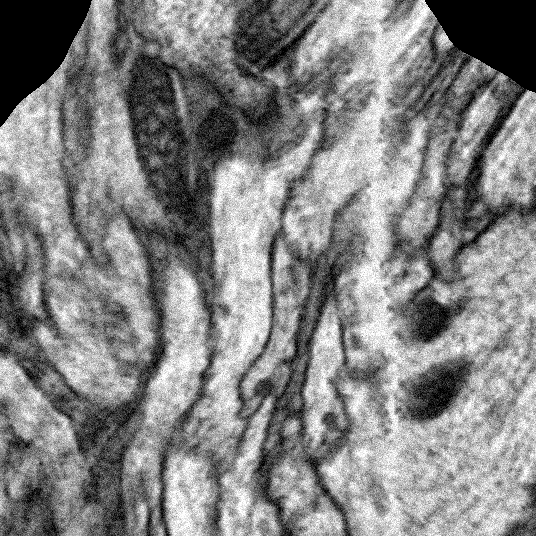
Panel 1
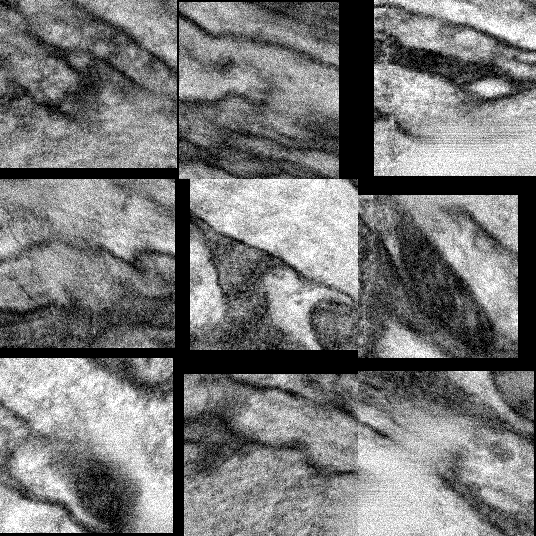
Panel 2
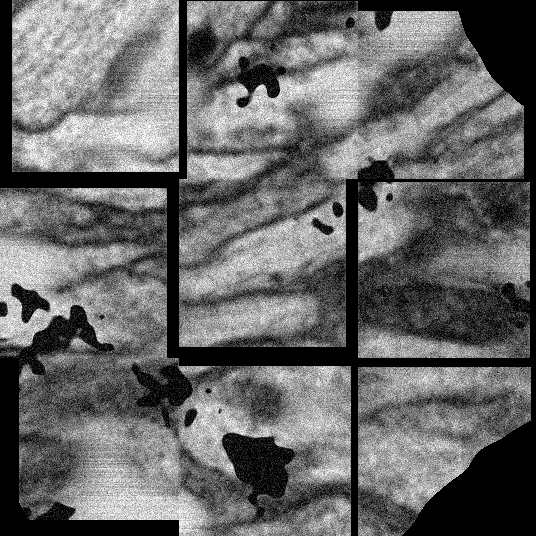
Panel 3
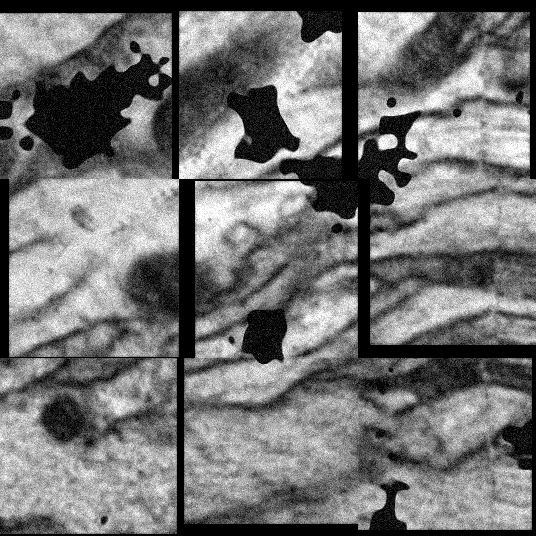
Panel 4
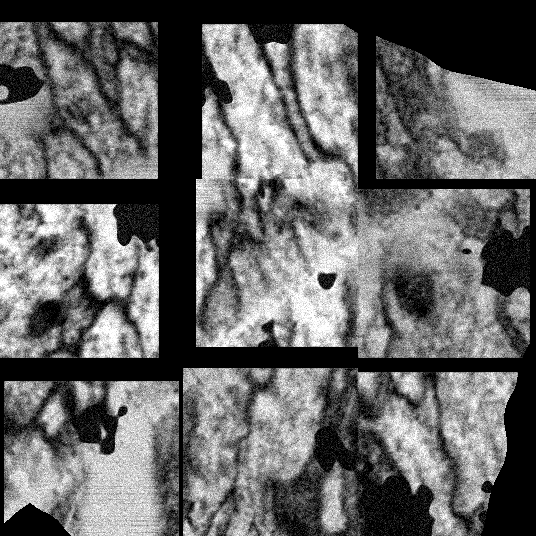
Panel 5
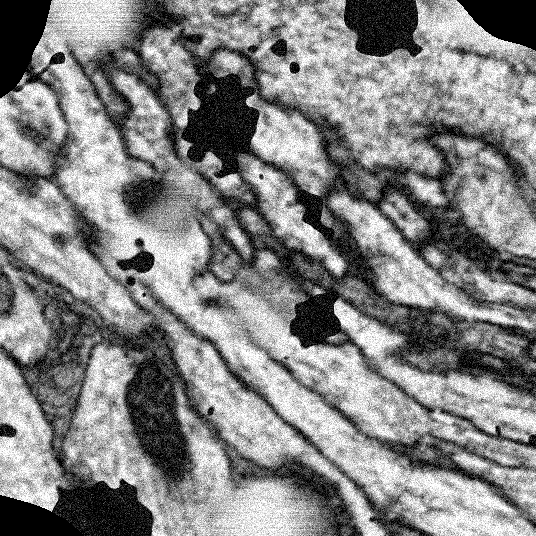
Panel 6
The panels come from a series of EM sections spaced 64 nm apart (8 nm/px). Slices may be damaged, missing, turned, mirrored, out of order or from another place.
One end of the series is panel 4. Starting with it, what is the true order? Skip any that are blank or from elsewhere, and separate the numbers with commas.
4, 6, 2, 5, 3, 1

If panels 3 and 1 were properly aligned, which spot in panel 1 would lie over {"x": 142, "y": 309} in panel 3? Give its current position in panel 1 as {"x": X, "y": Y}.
{"x": 208, "y": 422}

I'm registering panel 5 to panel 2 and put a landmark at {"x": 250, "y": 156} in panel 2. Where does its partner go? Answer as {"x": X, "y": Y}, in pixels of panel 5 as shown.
{"x": 239, "y": 239}

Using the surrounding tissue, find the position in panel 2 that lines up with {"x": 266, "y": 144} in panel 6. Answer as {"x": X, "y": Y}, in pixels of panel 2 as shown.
{"x": 281, "y": 404}

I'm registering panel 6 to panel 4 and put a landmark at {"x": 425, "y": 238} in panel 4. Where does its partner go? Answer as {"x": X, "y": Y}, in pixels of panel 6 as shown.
{"x": 380, "y": 341}

